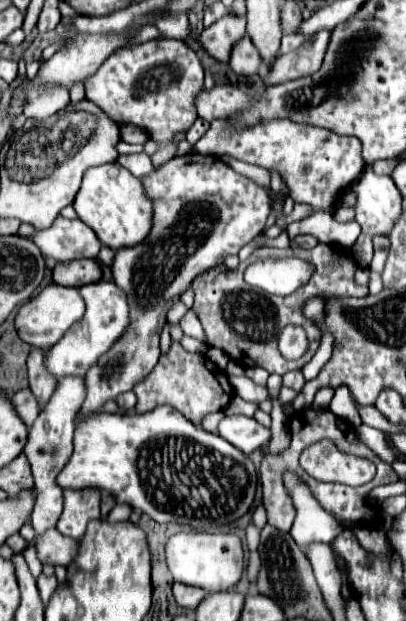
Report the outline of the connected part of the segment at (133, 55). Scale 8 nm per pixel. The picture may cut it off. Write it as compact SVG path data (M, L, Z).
M157 38L133 48L127 46L113 52L113 56L109 56L109 60L105 60L97 72L84 81L84 87L87 98L101 106L117 124L143 126L153 134L157 142L161 142L161 150L151 156L153 166L159 168L175 154L175 146L171 146L173 134L179 130L189 130L197 120L195 100L197 92L203 90L203 66L171 66L171 50L163 50L163 38Z

